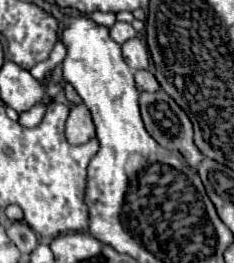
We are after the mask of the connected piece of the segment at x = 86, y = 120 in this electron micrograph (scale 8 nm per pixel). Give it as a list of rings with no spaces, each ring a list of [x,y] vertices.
[[[84,104],[72,106],[70,116],[66,120],[66,140],[70,144],[84,144],[96,136],[94,122],[90,110]]]

